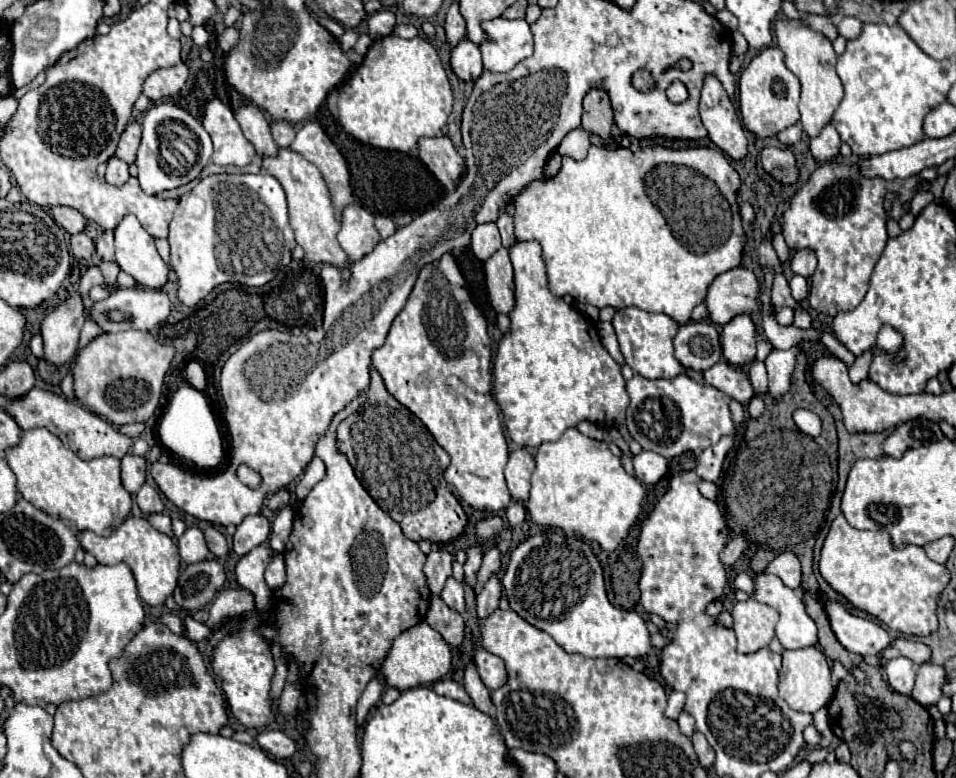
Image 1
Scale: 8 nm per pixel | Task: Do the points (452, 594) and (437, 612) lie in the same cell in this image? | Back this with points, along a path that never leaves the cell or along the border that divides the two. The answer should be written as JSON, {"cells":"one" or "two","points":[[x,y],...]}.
{"cells":"two","points":[[440,594],[442,596],[442,599],[444,600],[444,603],[446,603],[448,607],[452,607],[452,609],[457,609],[462,614]]}

